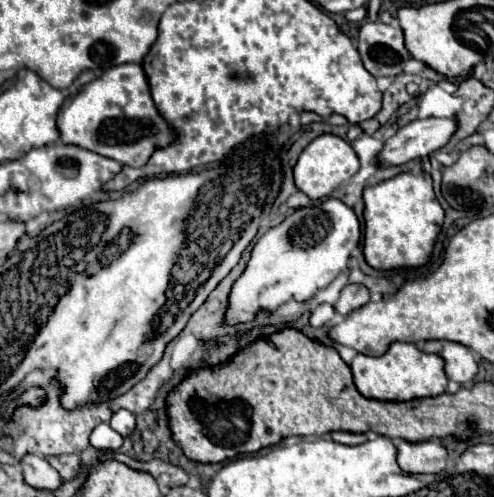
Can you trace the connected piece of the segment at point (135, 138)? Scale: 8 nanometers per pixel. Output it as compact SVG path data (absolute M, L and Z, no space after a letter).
M119 64L105 70L101 78L87 84L75 98L61 106L57 128L65 144L75 144L135 168L143 166L155 148L167 146L173 140L167 120L159 116L151 100L141 64Z

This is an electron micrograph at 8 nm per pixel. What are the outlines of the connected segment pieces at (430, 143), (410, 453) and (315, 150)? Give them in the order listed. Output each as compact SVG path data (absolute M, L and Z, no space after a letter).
M425 118L409 122L385 142L377 160L383 166L399 166L413 158L423 158L443 148L449 142L451 132L455 132L453 118Z
M401 440L395 448L397 464L407 474L435 474L445 468L447 450L439 440L427 440L417 444Z
M323 134L315 138L299 156L299 162L293 170L295 184L301 192L305 192L311 200L327 198L335 188L339 188L343 182L347 182L355 172L359 170L359 158L355 150L345 142L343 138L335 134Z

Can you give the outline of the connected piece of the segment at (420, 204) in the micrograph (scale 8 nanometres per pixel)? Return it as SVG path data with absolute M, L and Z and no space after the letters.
M401 172L375 186L367 186L363 190L363 200L363 254L367 264L379 270L425 264L443 226L443 208L435 198L431 176L427 172Z

